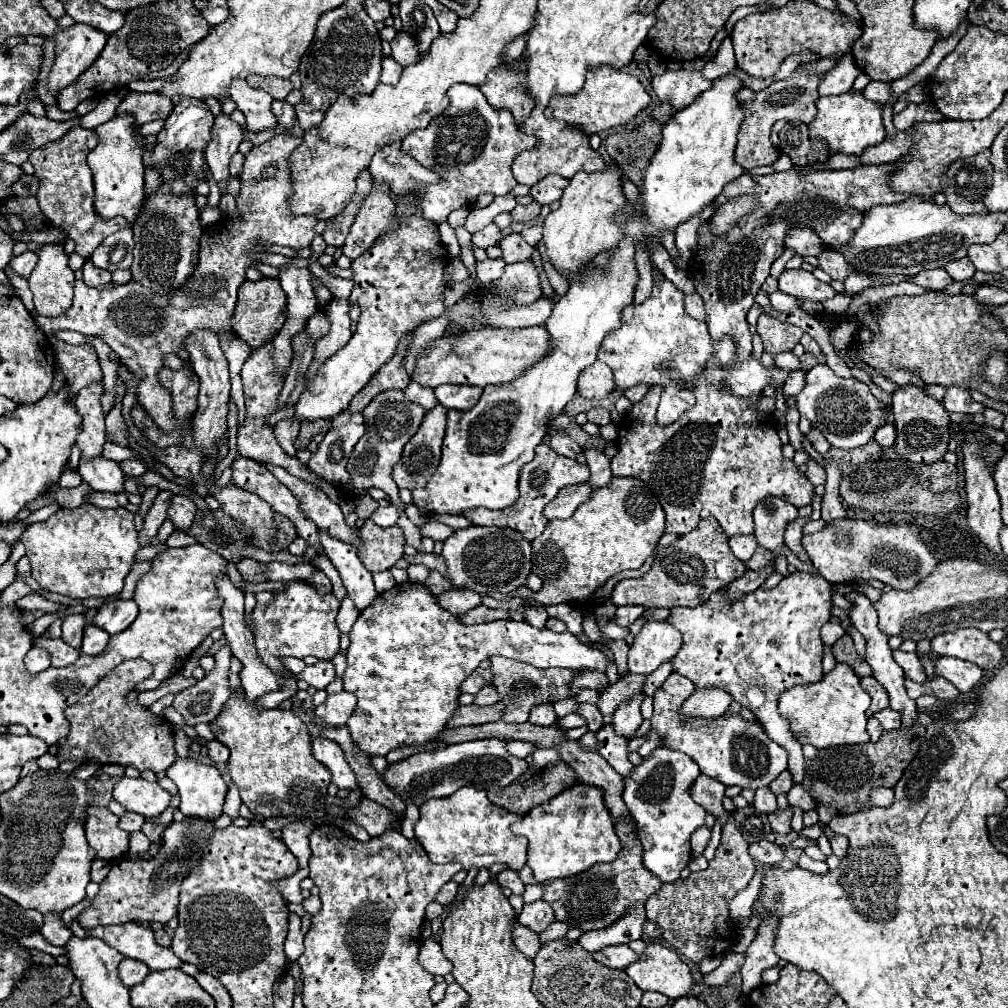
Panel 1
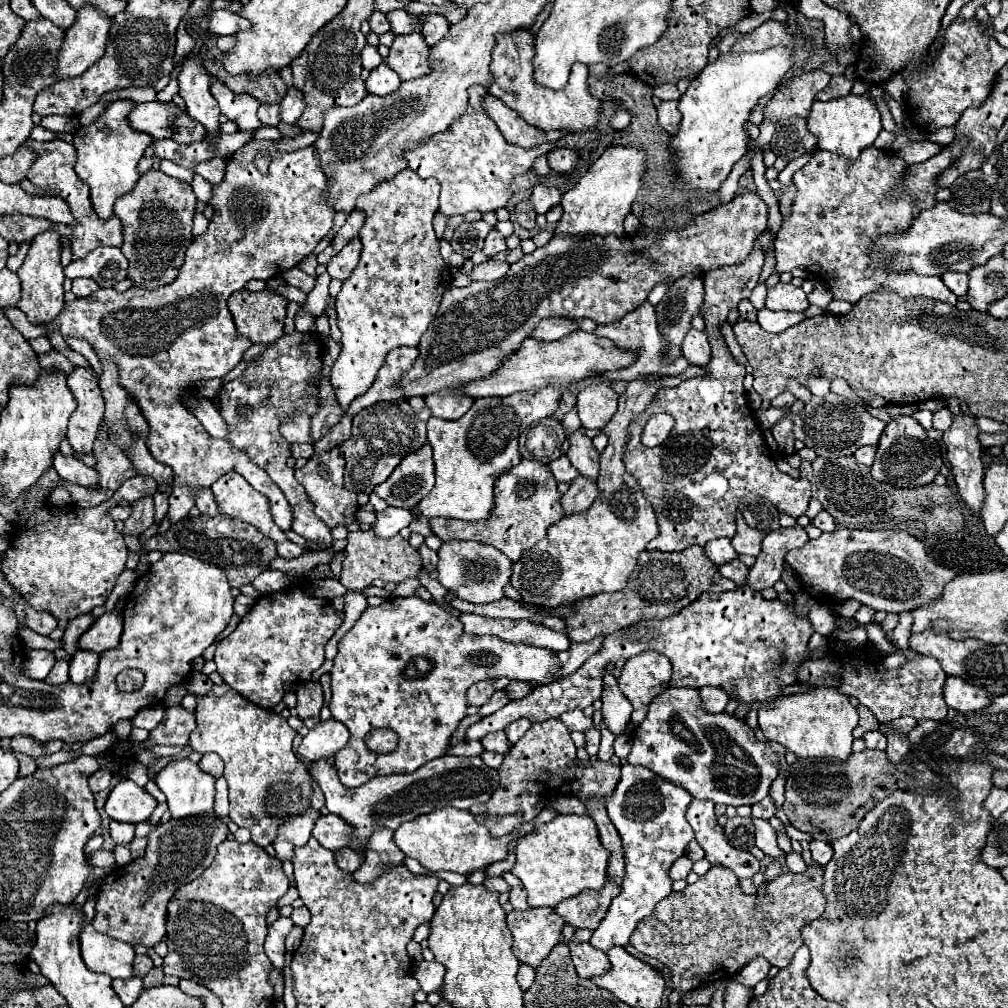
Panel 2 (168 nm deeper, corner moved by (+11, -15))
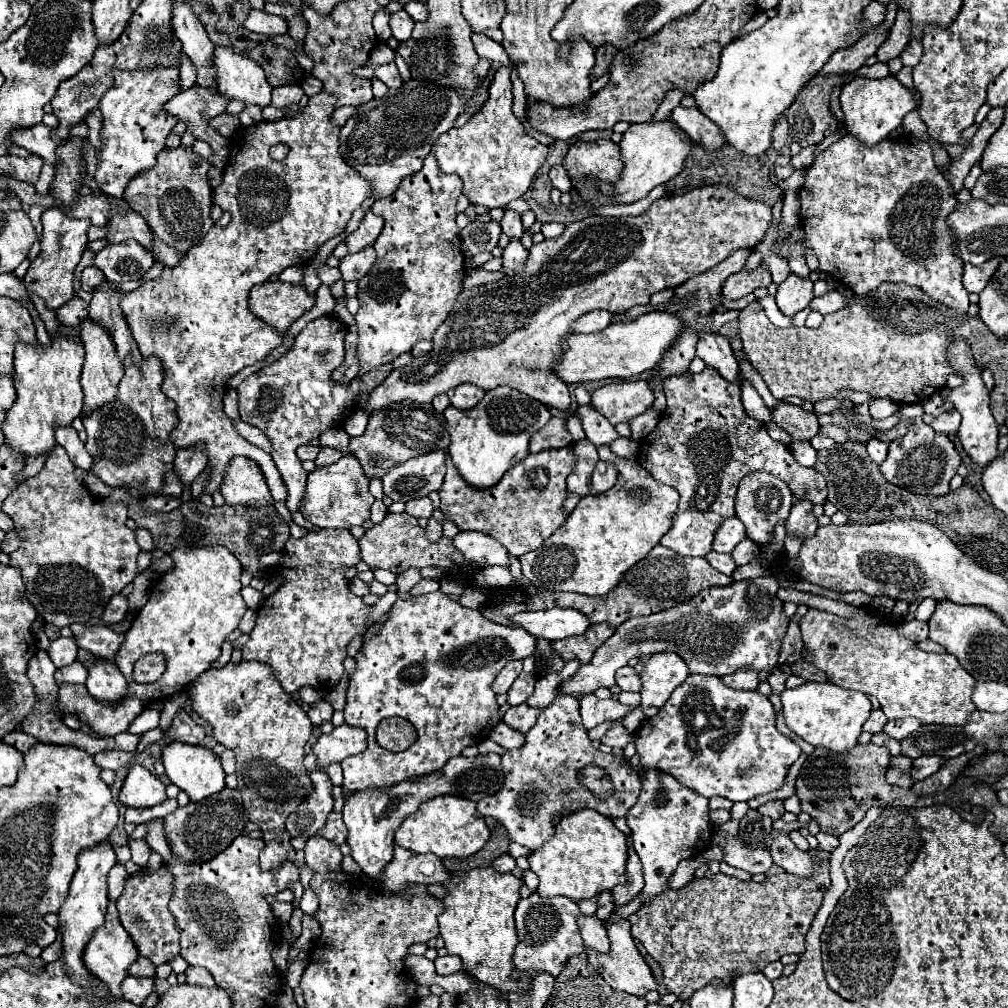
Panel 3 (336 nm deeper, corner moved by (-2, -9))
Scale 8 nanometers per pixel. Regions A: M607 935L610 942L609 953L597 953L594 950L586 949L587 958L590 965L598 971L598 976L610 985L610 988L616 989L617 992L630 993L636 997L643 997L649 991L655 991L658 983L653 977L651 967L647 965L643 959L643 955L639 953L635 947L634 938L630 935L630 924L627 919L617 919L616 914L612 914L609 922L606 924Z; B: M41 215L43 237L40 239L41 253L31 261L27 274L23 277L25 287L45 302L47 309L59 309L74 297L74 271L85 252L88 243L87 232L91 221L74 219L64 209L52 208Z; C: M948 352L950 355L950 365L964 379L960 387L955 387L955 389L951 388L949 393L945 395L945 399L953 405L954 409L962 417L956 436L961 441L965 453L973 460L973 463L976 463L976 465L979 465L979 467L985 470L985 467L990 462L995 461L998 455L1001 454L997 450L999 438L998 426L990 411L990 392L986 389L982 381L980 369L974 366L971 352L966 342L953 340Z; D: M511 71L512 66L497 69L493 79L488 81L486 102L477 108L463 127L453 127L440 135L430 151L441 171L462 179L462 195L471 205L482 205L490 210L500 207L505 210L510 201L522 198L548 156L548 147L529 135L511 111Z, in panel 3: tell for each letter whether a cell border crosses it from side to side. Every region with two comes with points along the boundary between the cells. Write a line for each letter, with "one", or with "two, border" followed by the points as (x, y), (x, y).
A: one
B: one
C: one
D: one

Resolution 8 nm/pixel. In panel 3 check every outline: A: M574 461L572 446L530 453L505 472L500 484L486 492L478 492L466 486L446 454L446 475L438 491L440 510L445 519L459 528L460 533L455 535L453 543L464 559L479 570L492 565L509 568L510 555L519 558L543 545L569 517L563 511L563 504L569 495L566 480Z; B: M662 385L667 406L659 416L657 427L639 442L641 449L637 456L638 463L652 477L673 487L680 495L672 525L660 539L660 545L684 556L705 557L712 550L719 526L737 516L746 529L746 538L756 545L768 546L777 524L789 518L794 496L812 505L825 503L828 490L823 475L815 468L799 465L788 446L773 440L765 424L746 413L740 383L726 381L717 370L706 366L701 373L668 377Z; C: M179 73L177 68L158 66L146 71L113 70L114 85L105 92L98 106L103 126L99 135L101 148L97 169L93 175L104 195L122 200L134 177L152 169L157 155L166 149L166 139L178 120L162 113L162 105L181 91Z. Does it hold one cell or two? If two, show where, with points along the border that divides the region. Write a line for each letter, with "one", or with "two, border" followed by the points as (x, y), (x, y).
A: two, border (460, 532), (462, 530), (478, 530), (484, 534), (489, 534), (510, 554)
B: two, border (794, 495), (774, 474), (765, 470), (750, 472), (739, 482), (734, 496), (736, 515)
C: one

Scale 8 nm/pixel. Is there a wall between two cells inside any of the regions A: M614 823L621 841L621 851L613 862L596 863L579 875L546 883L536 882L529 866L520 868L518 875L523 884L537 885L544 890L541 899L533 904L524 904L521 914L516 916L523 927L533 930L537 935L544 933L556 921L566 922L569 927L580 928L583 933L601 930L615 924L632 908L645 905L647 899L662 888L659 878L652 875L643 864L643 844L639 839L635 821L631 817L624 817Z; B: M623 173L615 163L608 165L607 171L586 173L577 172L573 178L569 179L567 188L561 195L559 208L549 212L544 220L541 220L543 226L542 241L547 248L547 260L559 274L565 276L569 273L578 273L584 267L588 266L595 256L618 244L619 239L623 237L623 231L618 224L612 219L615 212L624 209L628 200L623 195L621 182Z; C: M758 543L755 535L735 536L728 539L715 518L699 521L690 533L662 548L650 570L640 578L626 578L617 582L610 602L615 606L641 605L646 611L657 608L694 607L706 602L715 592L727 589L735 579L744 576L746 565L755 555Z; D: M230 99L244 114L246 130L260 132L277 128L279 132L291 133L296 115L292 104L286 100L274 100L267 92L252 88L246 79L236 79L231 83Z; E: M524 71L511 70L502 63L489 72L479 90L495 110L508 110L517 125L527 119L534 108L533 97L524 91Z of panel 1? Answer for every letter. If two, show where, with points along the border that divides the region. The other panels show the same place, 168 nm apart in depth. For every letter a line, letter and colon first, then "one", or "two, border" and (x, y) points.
A: two, border (540, 899), (550, 906), (556, 920)
B: one
C: two, border (728, 539), (727, 542), (732, 553), (745, 565)
D: two, border (274, 100), (271, 103), (271, 110), (277, 127)
E: one

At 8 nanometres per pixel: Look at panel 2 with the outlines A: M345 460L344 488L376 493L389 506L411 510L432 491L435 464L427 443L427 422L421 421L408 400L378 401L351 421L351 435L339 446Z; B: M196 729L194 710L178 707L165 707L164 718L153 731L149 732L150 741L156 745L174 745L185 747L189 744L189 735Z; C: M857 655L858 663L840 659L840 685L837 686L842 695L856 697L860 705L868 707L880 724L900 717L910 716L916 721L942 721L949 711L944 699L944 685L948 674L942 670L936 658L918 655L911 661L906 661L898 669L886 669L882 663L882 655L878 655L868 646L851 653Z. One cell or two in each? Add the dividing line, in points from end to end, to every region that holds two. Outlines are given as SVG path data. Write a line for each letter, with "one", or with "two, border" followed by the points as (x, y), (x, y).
A: two, border (426, 443), (408, 454), (384, 480), (373, 488), (373, 491)
B: one
C: one

